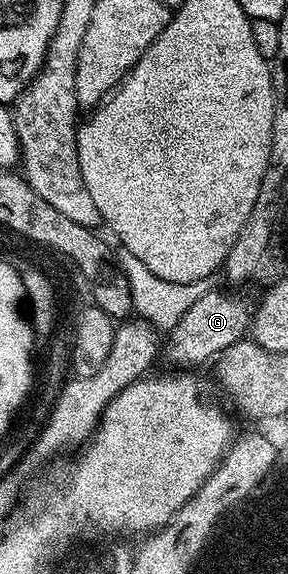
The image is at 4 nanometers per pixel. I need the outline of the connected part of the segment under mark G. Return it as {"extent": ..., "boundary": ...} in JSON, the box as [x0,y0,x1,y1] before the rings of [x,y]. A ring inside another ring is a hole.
{"extent":[163,287,250,367],"boundary":[[[209,287],[206,294],[184,312],[173,329],[168,330],[163,353],[169,356],[171,364],[177,365],[173,367],[193,367],[189,365],[201,365],[209,360],[212,362],[227,347],[242,340],[250,325],[250,306],[245,306],[239,298],[229,293],[220,293],[215,287]]]}

